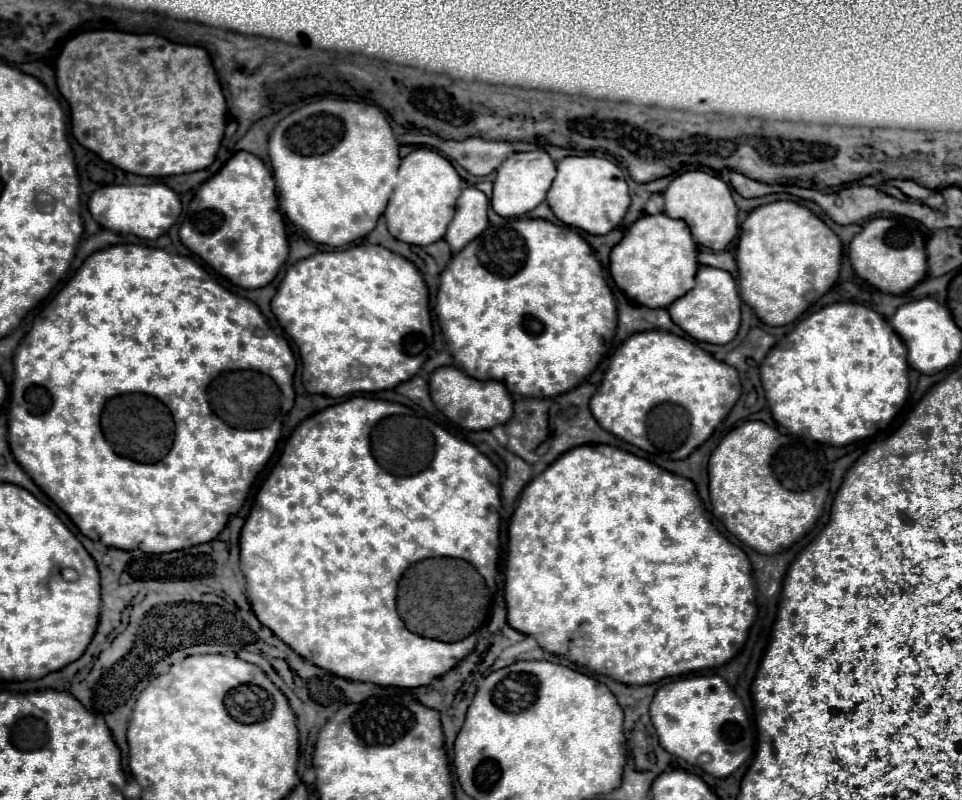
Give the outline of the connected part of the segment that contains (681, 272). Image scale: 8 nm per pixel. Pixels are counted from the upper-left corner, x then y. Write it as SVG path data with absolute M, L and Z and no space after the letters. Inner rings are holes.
M666 213L642 215L610 251L610 273L614 283L638 305L670 307L694 283L698 269L696 251L696 243L684 221L666 217Z

